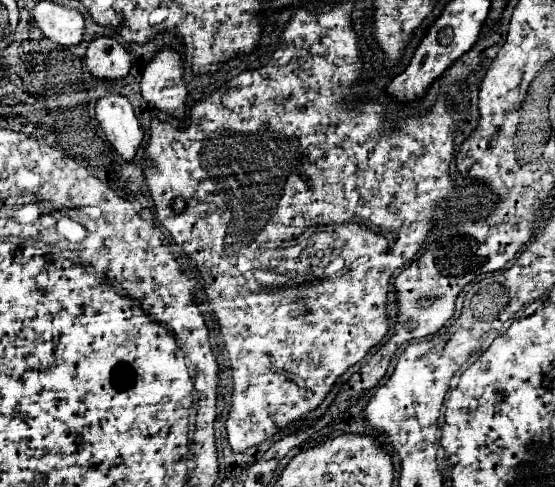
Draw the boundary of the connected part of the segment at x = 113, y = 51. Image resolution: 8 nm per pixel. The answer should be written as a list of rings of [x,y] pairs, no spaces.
[[[96,36],[86,50],[86,66],[94,78],[124,78],[132,64],[132,54],[114,36]]]

